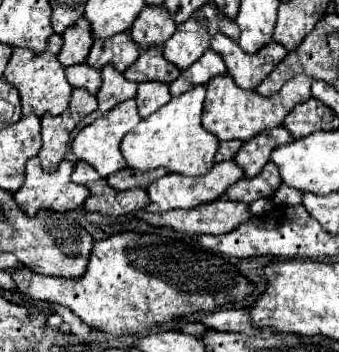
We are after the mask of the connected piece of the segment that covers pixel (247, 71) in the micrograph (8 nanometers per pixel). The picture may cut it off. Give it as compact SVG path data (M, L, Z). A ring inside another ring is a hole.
M217 34L211 40L211 50L223 58L227 72L243 90L255 90L259 82L263 82L263 78L267 78L267 74L271 74L271 70L287 56L287 50L277 42L271 42L257 54L247 54L237 42L231 42L223 34Z

